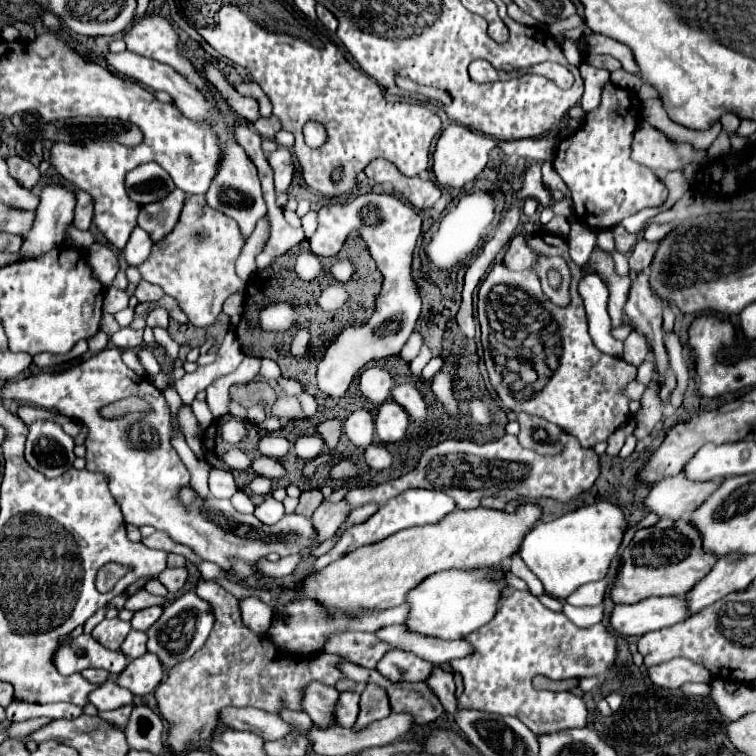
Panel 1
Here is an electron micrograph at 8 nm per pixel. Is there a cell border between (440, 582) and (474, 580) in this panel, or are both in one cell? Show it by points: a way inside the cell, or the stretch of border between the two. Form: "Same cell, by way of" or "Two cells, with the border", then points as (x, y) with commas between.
Same cell, by way of (457, 581)

